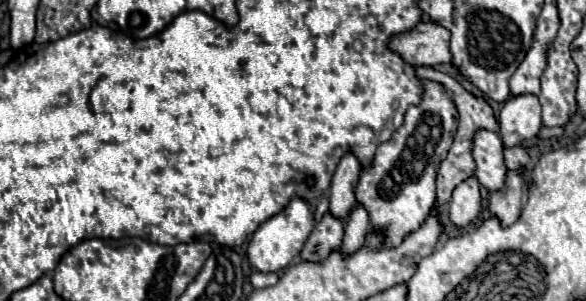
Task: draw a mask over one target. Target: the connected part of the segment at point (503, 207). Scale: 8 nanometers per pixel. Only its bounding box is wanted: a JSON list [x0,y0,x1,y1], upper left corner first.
[489,170,523,228]

